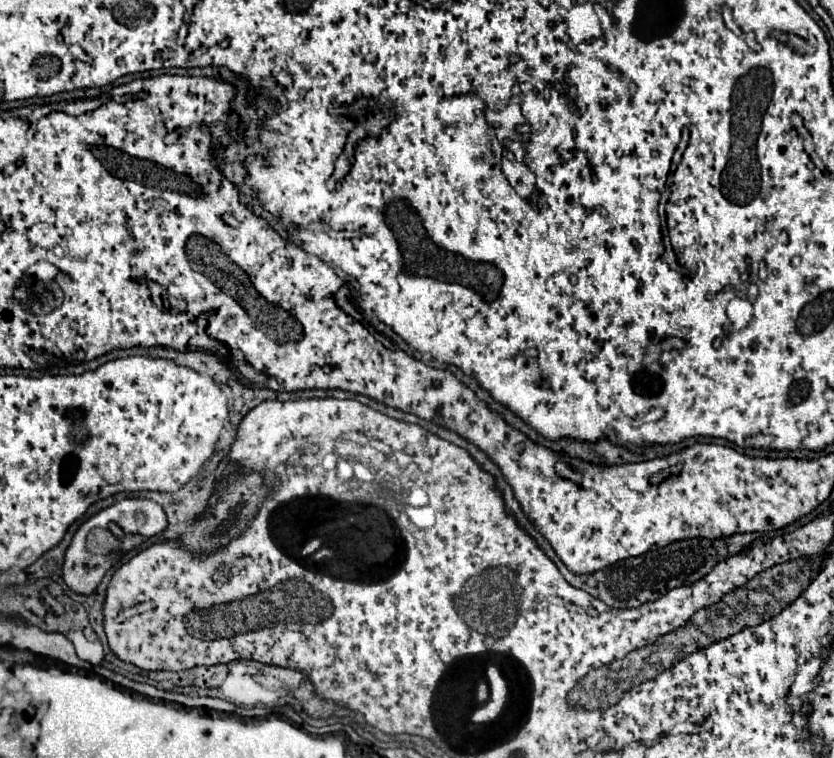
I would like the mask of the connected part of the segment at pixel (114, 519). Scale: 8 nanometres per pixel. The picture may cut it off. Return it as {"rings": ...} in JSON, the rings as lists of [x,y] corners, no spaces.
{"rings":[[[126,498],[120,500],[104,512],[96,514],[92,520],[88,520],[90,528],[108,528],[110,524],[120,526],[120,530],[127,536],[150,534],[156,536],[168,528],[166,514],[163,508],[144,498]]]}

